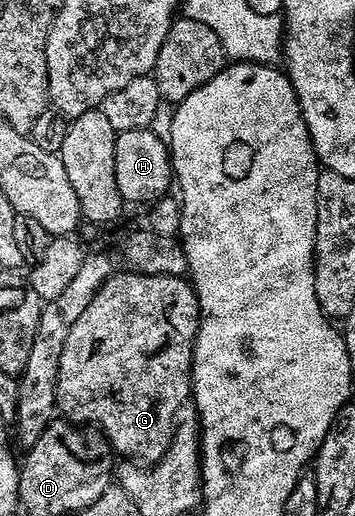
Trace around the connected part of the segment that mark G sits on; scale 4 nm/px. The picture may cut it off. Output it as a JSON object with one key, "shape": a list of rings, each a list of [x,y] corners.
{"shape":[[[133,271],[115,272],[103,285],[100,291],[84,307],[84,315],[72,323],[72,331],[68,331],[68,340],[64,343],[64,351],[60,355],[60,371],[58,372],[58,403],[63,418],[75,423],[89,423],[99,427],[106,434],[106,440],[115,454],[123,453],[126,459],[143,459],[145,462],[158,461],[168,447],[171,446],[170,432],[174,429],[174,416],[182,409],[182,404],[189,402],[192,397],[190,384],[190,370],[194,367],[194,340],[198,334],[198,296],[194,293],[194,286],[185,276],[152,275]]]}

